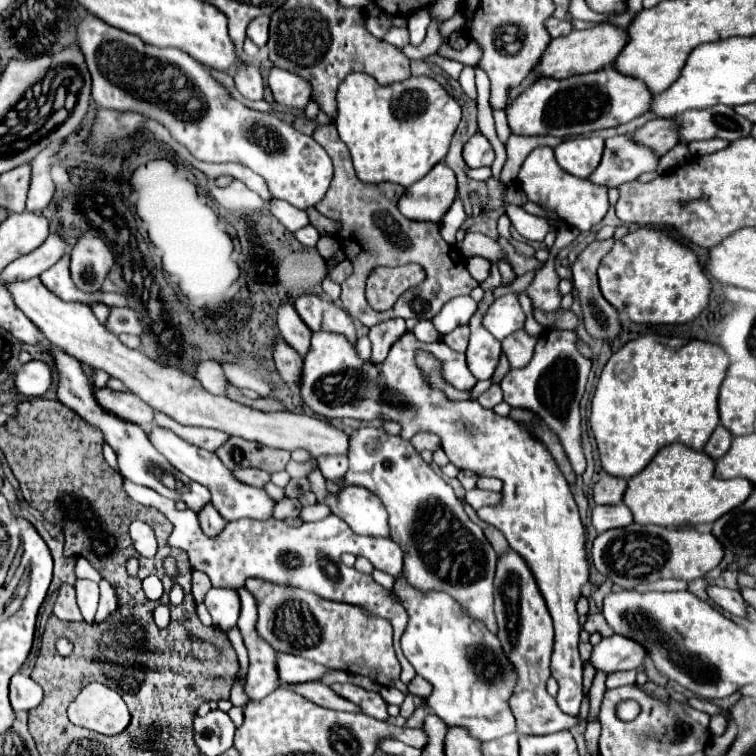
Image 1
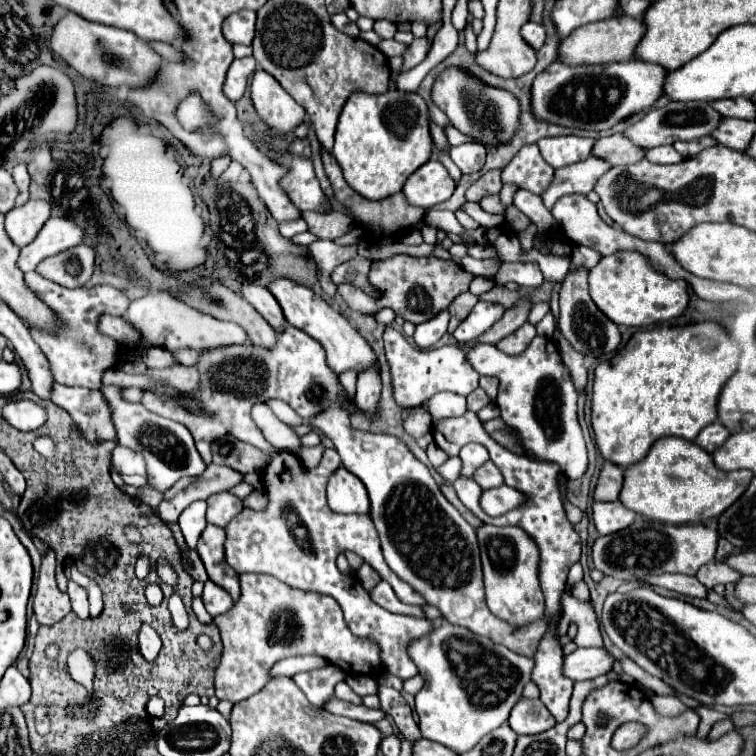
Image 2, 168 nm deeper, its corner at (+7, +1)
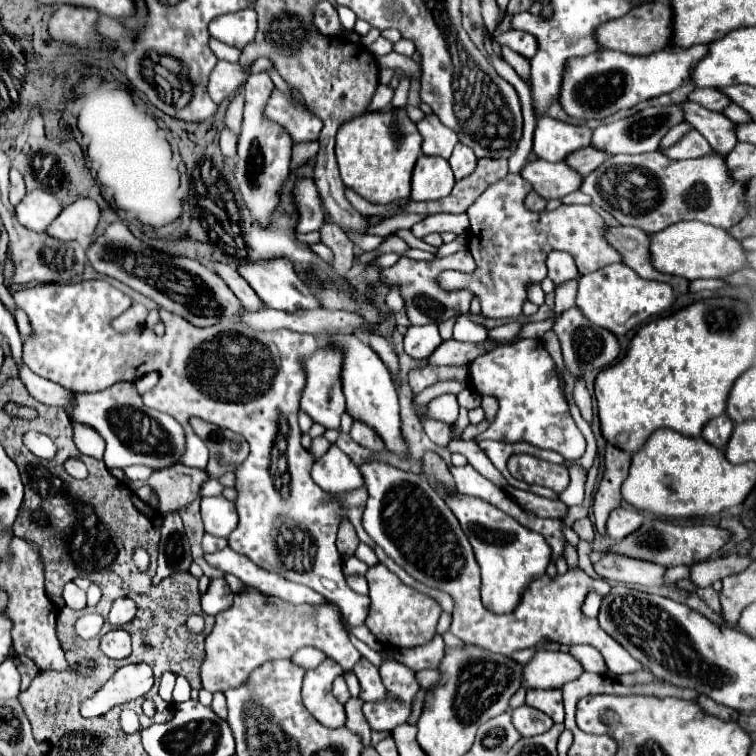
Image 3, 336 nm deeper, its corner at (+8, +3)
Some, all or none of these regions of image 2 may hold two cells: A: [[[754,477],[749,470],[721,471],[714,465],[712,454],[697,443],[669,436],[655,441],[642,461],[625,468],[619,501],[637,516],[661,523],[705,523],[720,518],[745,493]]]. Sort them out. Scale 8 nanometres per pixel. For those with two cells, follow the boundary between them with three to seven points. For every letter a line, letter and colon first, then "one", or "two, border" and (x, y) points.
A: one

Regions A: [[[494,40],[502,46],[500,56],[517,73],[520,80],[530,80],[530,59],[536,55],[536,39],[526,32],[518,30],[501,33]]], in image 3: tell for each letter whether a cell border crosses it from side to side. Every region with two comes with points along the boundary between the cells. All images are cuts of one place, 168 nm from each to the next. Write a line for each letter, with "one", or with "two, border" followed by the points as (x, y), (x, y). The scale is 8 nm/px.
A: two, border (502, 46), (506, 46), (529, 60)

